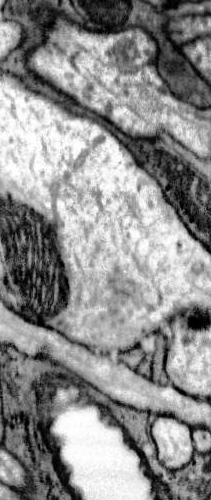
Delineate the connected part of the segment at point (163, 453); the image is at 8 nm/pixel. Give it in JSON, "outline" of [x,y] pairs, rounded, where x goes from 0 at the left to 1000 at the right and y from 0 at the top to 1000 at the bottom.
{"outline":[[[749,828],[720,848],[720,876],[749,892],[749,920],[796,940],[882,932],[919,908],[900,852],[834,832]]]}

